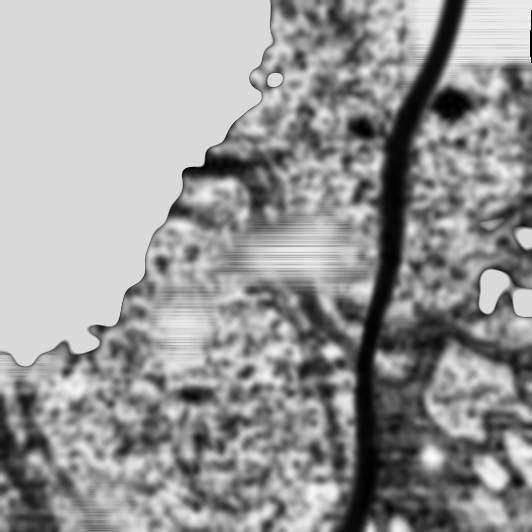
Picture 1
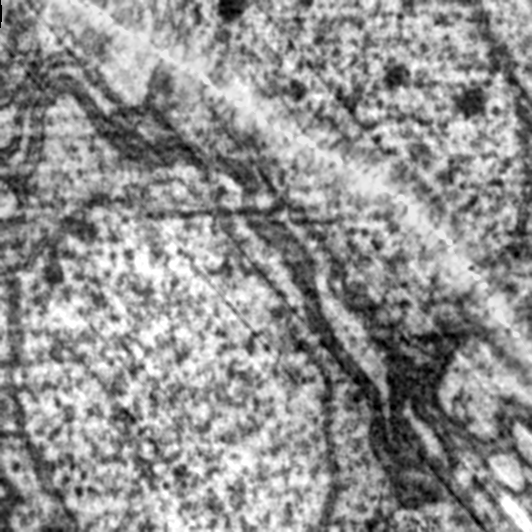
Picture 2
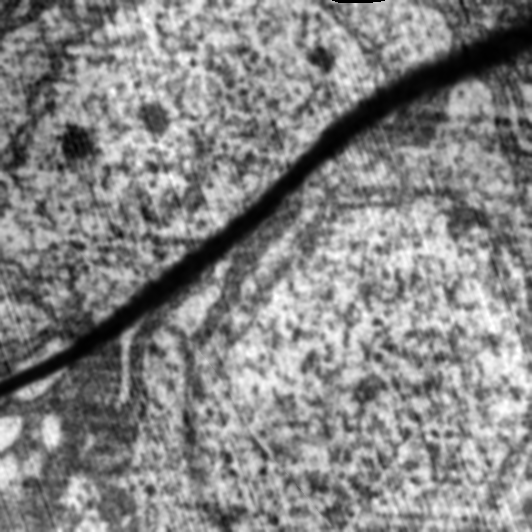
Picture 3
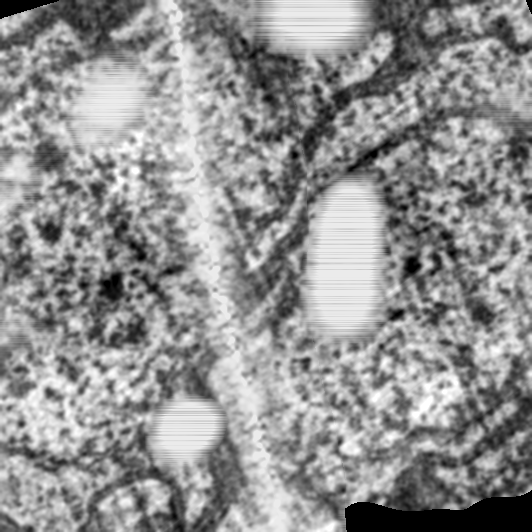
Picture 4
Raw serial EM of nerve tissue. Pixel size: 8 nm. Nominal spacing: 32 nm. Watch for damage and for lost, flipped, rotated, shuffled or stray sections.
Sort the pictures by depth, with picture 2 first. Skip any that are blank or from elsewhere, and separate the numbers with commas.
2, 3, 1, 4

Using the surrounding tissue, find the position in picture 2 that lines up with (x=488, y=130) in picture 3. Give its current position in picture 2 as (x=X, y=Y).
(x=52, y=150)

